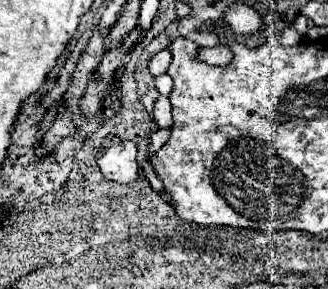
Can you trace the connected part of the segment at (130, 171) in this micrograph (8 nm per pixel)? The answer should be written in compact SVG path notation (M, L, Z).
M120 142L106 150L106 154L98 160L102 174L108 180L128 184L138 178L138 162L136 162L136 144Z

